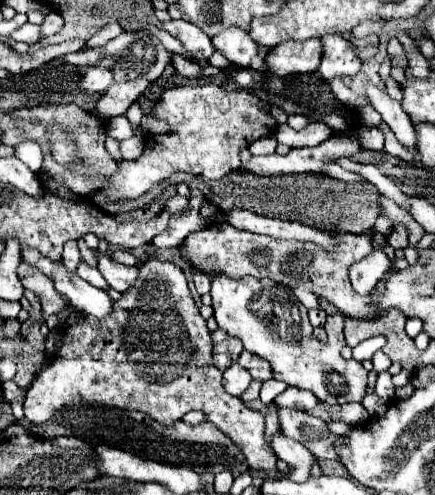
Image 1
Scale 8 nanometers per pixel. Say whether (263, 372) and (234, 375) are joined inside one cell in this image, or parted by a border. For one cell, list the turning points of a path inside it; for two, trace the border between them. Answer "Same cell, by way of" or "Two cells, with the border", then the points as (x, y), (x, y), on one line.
Two cells, with the border (238, 362), (238, 365), (240, 365), (240, 367), (244, 367), (245, 370), (249, 371), (249, 374), (252, 376), (253, 380)

